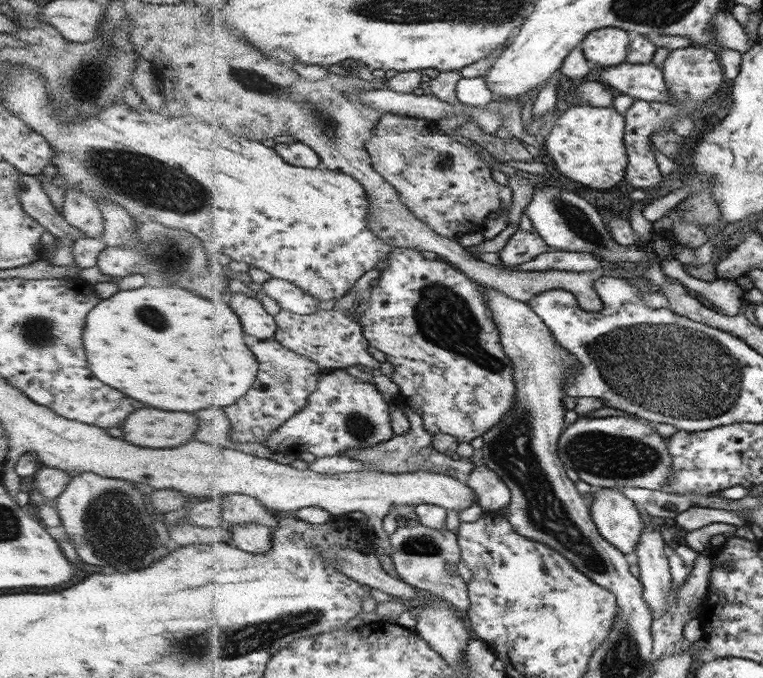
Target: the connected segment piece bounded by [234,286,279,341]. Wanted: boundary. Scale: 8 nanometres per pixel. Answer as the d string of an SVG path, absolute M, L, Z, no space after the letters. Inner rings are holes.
M238 286L234 295L234 310L242 316L246 332L258 336L256 340L276 338L279 329L277 318L266 312L260 299L241 286Z

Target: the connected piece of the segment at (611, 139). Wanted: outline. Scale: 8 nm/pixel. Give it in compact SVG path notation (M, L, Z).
M572 106L554 122L550 134L544 136L547 156L552 159L561 177L565 176L576 184L579 183L580 186L608 191L624 178L624 170L629 164L629 155L624 146L624 126L625 117L620 112L616 112L613 107Z

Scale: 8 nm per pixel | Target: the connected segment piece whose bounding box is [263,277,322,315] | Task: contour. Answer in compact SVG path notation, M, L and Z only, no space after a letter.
M271 277L264 283L263 288L264 293L274 298L283 310L300 315L314 314L322 304L319 298L289 280Z

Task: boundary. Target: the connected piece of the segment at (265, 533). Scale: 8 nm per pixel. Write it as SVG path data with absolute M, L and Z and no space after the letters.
M265 524L226 525L232 532L232 543L248 552L266 554L273 547L274 529Z

